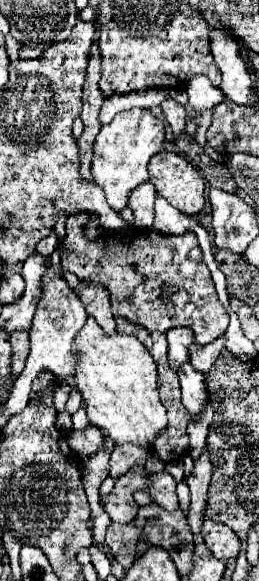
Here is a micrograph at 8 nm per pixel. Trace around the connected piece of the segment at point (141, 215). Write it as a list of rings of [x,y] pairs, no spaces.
[[[150,182],[136,186],[128,196],[128,208],[134,212],[136,228],[152,228],[154,224],[154,198],[156,190]]]

